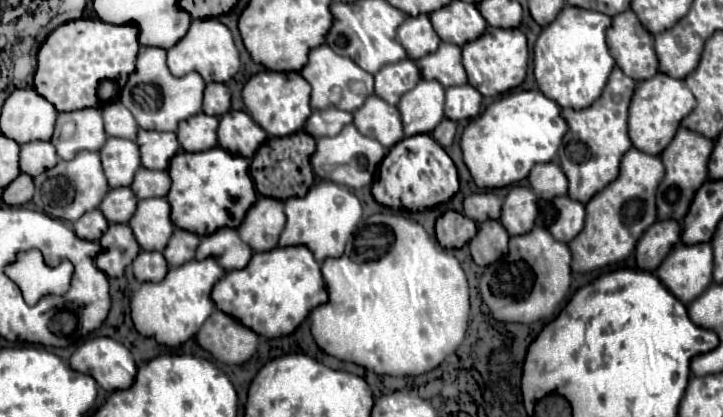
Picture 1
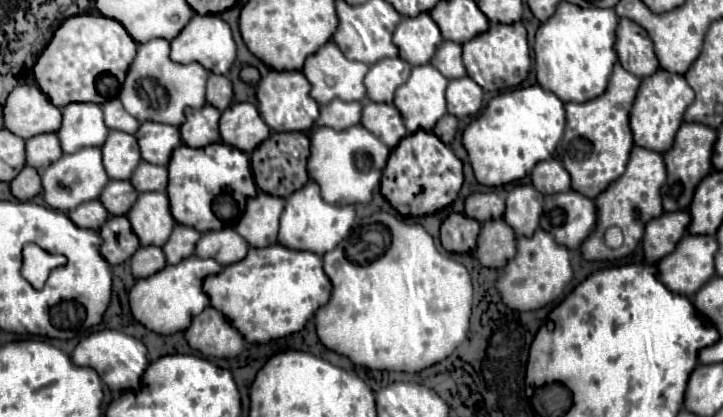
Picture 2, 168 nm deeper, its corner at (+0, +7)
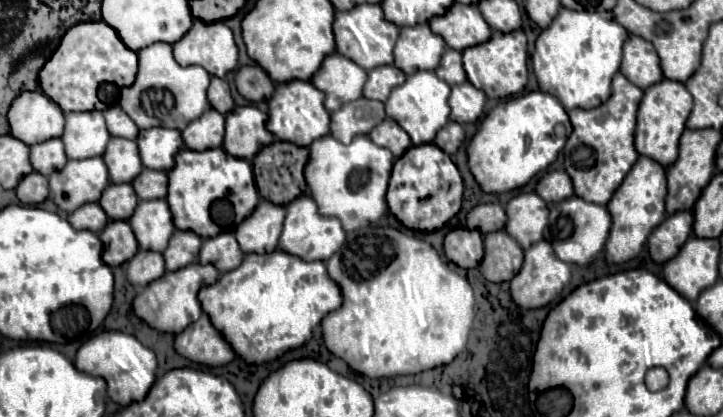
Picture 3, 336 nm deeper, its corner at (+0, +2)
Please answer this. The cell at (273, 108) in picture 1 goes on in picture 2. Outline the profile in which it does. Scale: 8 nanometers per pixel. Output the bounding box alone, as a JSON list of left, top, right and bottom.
[256,71,318,131]

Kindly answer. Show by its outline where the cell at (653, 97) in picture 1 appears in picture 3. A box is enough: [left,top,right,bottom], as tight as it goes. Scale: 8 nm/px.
[636,80,692,168]

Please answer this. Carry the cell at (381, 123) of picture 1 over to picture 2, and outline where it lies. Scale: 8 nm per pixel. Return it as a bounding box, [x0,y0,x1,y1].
[360,101,408,149]

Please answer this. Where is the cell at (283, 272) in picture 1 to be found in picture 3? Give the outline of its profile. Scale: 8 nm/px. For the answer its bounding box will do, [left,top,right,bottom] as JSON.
[198,250,342,364]

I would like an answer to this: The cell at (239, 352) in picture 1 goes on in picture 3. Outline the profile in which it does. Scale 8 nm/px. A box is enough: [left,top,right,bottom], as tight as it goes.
[174,314,236,366]

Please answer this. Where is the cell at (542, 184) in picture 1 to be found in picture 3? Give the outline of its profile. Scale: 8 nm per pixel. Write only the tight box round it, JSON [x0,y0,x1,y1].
[536,170,574,204]

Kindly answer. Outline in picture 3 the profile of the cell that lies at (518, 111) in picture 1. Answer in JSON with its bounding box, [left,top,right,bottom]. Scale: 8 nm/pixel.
[468,92,572,194]

